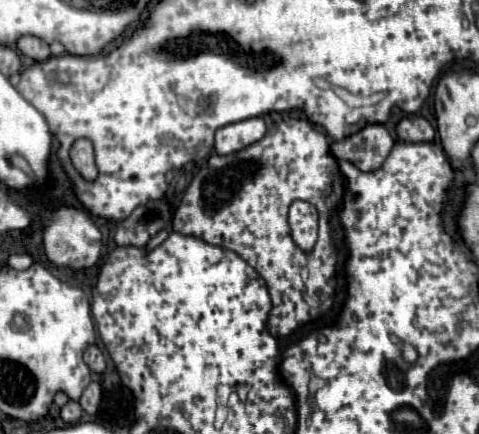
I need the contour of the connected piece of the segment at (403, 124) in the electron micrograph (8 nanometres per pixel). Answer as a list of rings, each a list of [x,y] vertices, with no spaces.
[[[405,117],[395,125],[397,139],[401,141],[433,141],[435,131],[425,117]]]

